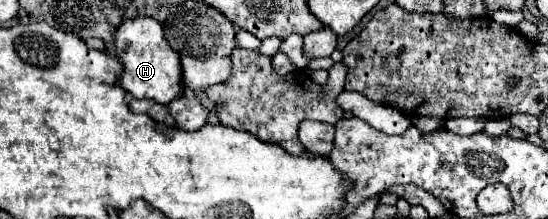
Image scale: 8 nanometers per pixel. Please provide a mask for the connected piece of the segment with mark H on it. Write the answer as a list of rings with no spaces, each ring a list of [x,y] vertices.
[[[133,18],[125,20],[115,30],[117,56],[123,62],[125,70],[119,76],[119,84],[133,94],[135,98],[151,98],[159,104],[167,104],[173,98],[181,98],[185,94],[185,82],[181,80],[181,58],[169,46],[163,24],[155,18]]]

